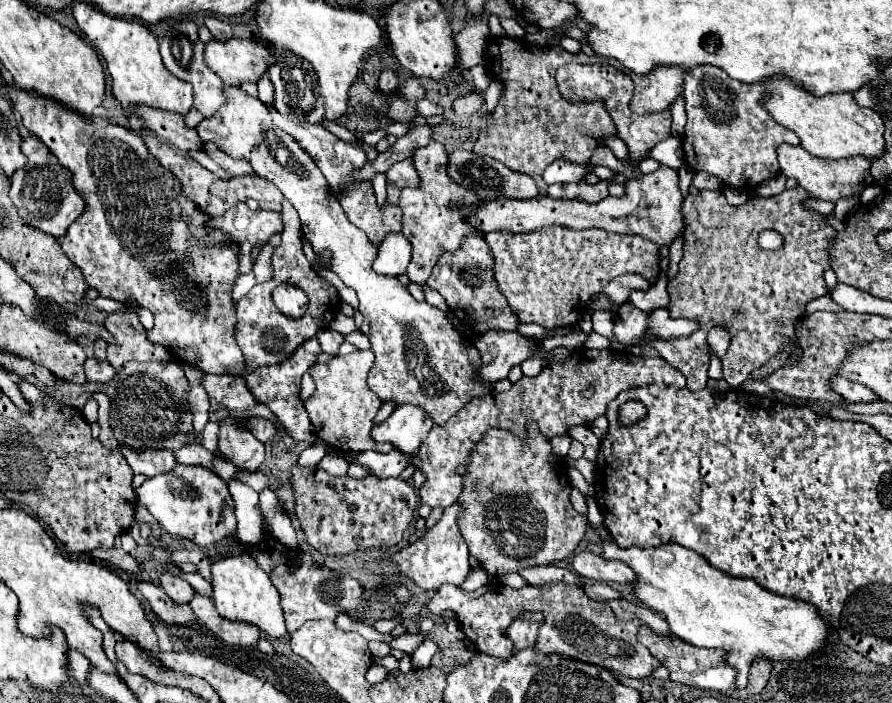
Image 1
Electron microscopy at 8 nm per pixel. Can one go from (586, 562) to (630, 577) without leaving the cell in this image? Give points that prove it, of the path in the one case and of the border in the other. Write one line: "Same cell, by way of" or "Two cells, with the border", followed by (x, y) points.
Same cell, by way of (601, 566)

